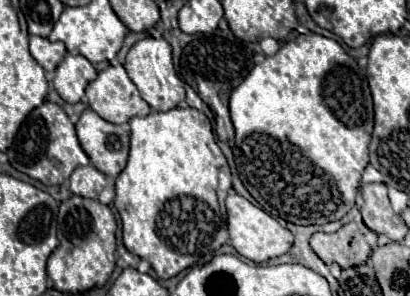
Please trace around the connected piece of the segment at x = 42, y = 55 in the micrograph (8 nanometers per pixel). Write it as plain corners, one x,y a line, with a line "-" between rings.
30,36
30,54
44,70
54,72
66,54
66,46
62,46
62,42
50,42
42,36

